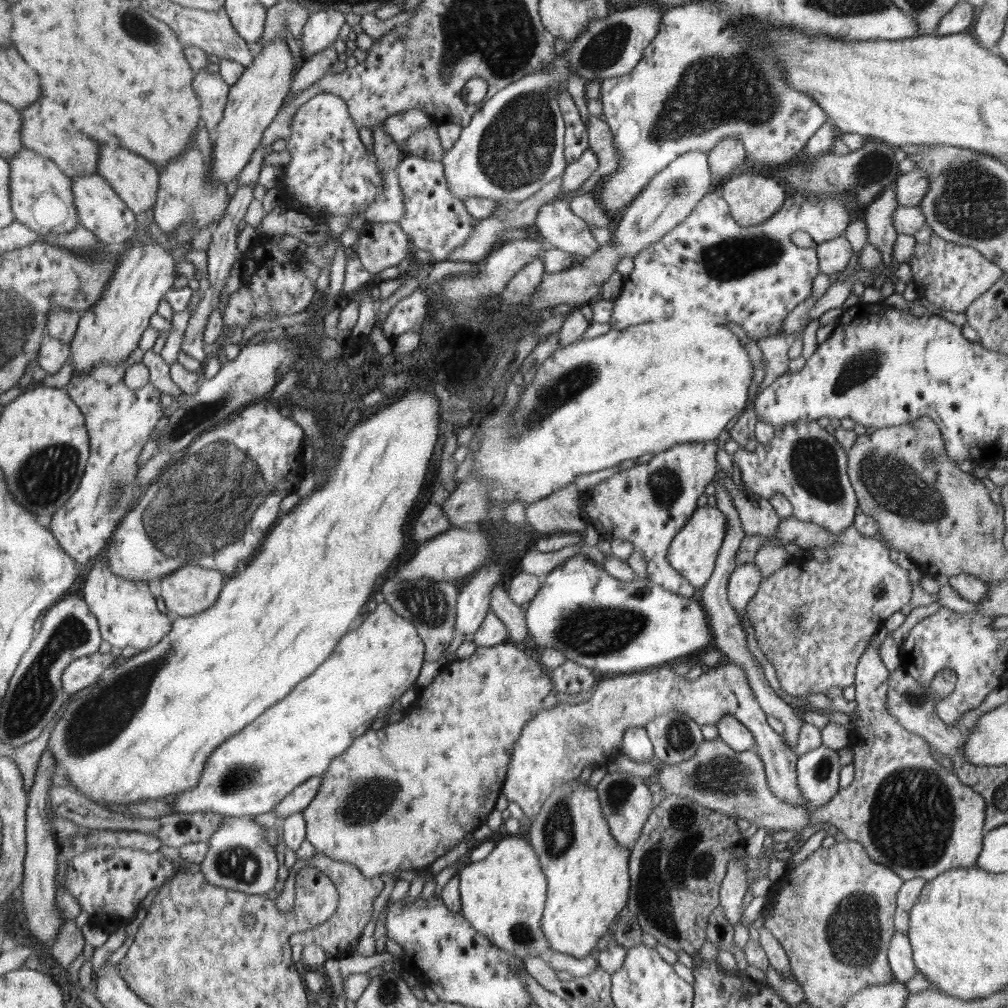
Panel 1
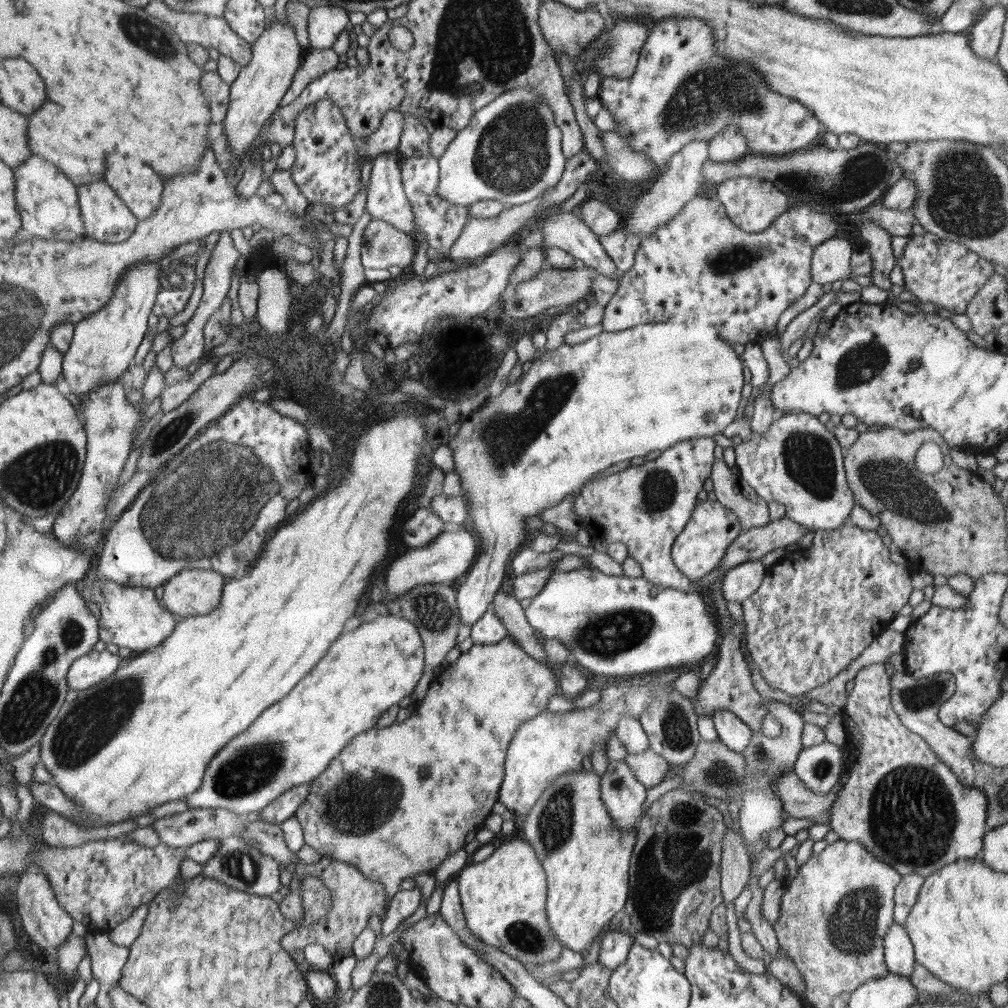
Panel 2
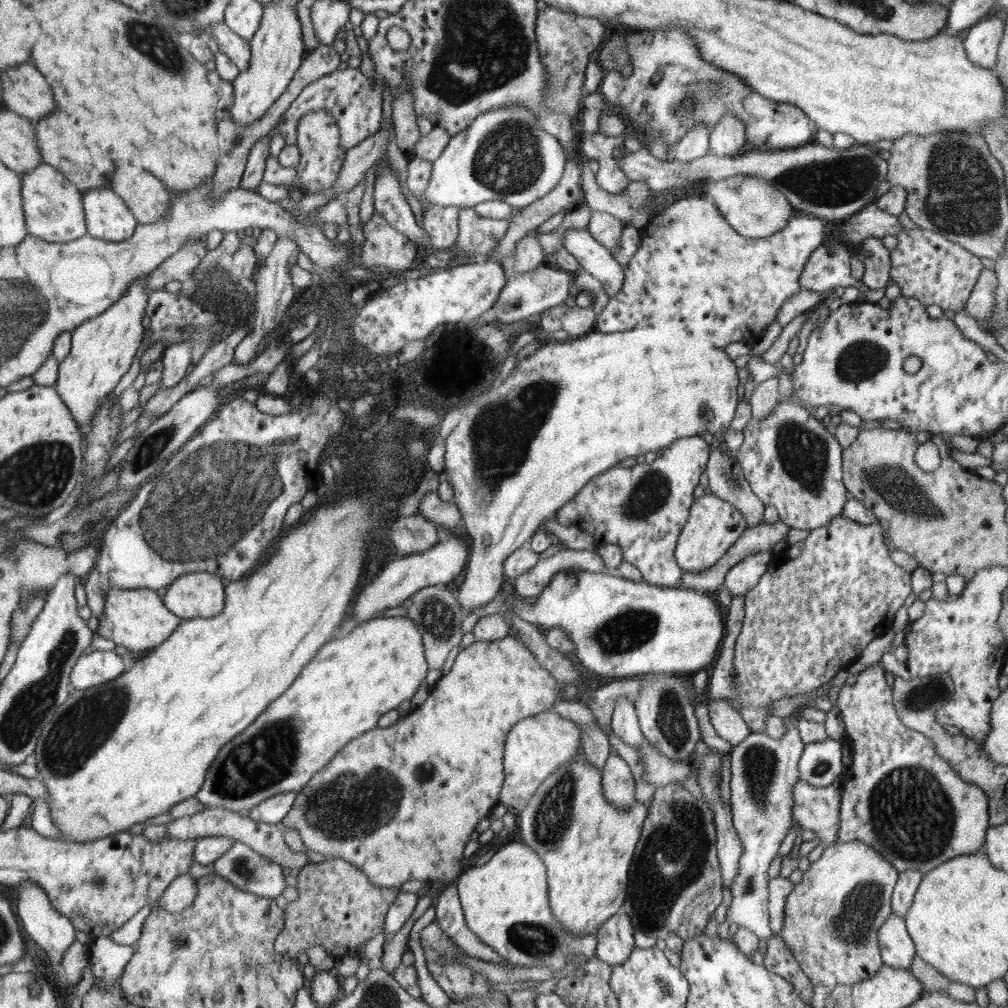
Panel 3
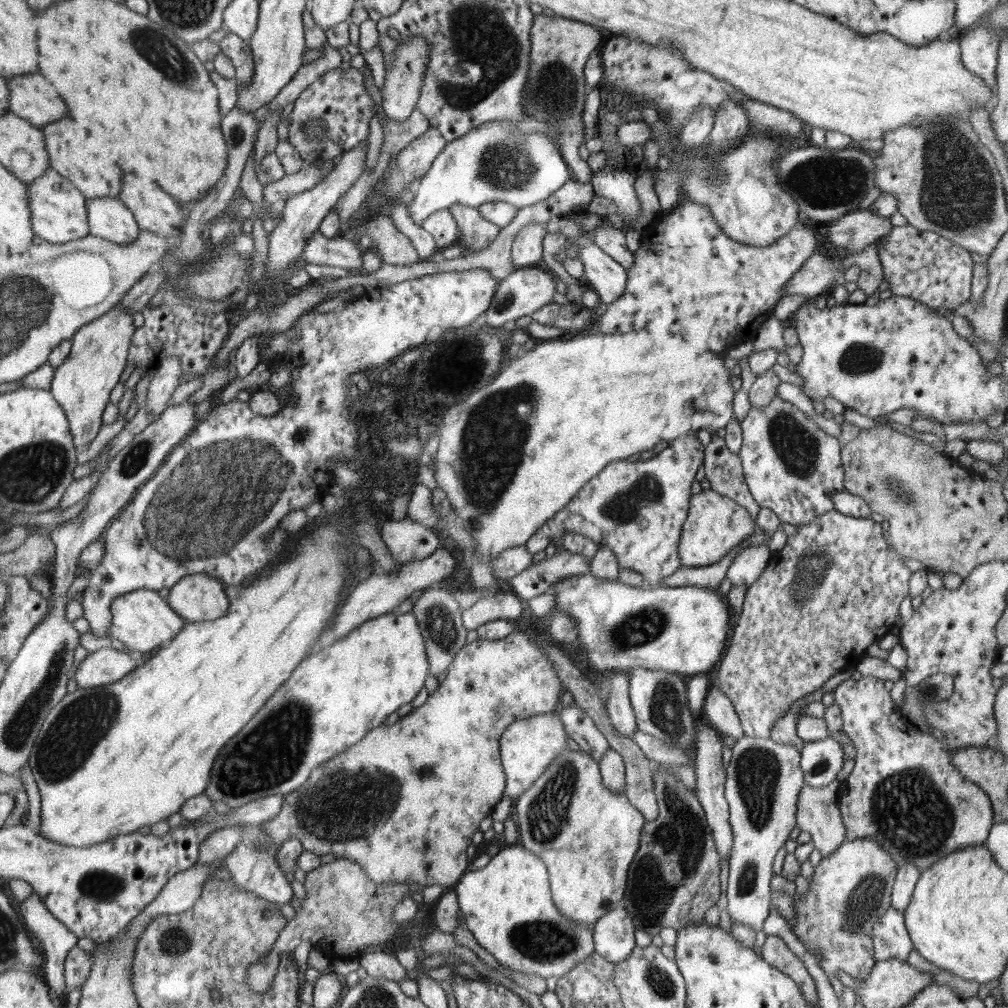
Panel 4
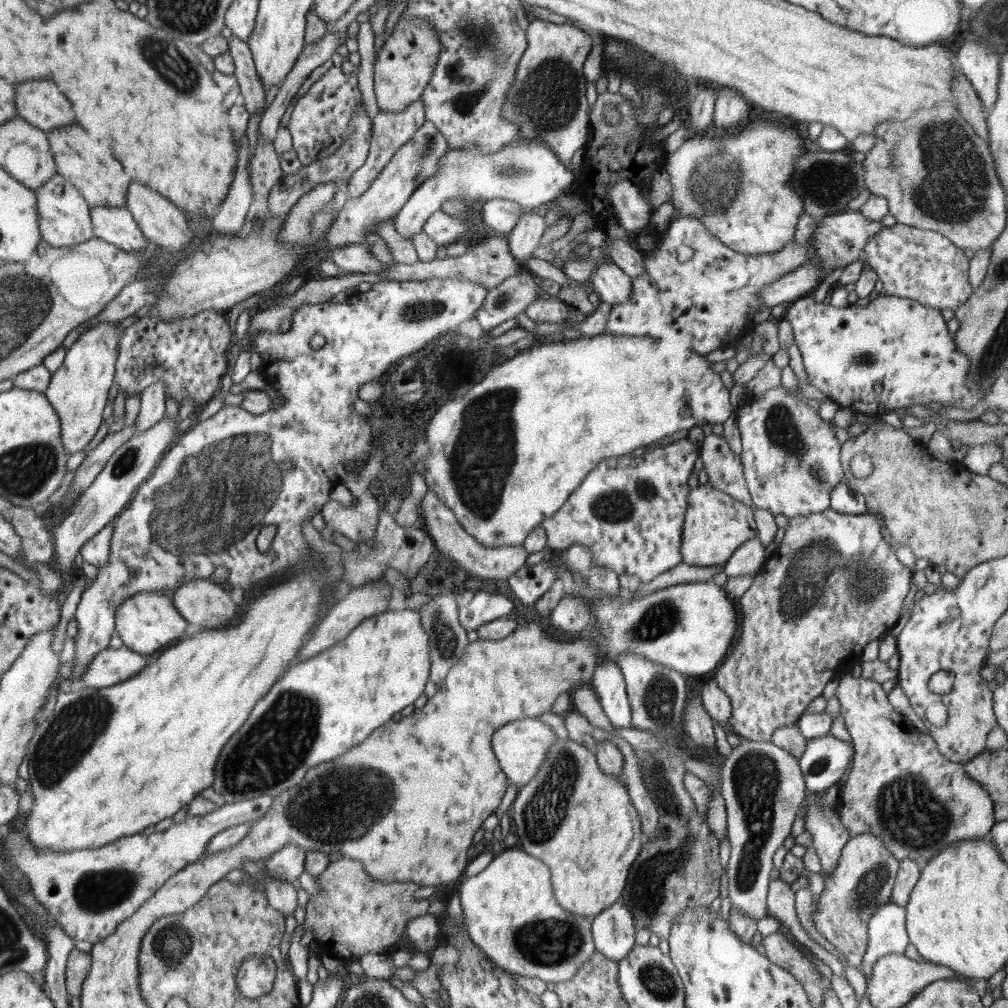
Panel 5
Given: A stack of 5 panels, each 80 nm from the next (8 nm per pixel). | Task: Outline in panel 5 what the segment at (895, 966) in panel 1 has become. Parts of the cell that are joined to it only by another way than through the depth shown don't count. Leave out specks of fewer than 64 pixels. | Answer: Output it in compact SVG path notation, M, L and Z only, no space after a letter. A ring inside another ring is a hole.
M889 901L872 913L868 922L868 948L859 968L867 984L872 977L874 963L888 954L904 954L909 944L908 938L904 906Z

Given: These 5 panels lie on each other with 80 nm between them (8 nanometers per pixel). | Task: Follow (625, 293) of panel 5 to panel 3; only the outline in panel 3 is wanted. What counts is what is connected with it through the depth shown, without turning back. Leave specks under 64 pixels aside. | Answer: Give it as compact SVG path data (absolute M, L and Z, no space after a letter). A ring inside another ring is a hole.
M569 228L564 234L564 249L594 278L602 282L609 298L623 287L624 267L610 250L598 244L587 228Z

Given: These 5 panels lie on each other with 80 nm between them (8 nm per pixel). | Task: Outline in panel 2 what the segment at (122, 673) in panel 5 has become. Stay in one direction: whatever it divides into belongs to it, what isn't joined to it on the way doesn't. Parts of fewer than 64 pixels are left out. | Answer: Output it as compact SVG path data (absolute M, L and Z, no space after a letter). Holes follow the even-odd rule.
M106 649L101 652L92 650L87 655L81 656L71 664L67 672L70 691L86 690L104 682L119 669L121 659Z

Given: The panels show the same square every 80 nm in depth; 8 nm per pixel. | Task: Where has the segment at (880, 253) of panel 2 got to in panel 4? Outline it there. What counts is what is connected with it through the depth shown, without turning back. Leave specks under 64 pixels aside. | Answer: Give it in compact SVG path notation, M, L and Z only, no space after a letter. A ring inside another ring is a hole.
M873 244L864 251L848 255L846 260L860 266L861 273L857 280L858 286L860 290L864 290L867 296L872 295L884 279L883 266L880 262L879 250L876 250L876 245Z

